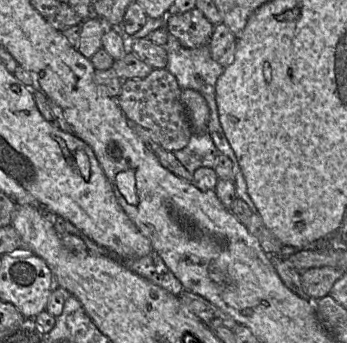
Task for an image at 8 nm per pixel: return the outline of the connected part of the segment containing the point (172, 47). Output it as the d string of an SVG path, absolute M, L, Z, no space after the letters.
M168 32L167 43L163 47L168 56L166 70L176 78L179 87L198 91L208 99L211 111L216 111L216 82L224 67L211 58L209 44L195 49L184 48Z

